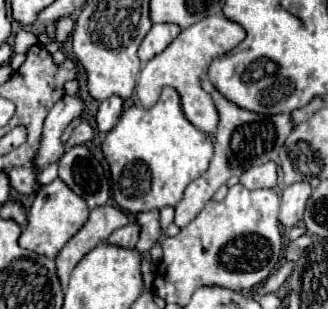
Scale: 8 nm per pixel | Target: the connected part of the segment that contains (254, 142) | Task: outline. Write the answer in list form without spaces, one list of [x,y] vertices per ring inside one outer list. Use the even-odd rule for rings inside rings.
[[[208,78],[202,80],[202,88],[214,98],[214,104],[216,104],[218,114],[220,114],[220,124],[218,124],[218,132],[216,132],[216,140],[214,140],[214,156],[210,160],[208,170],[200,178],[196,178],[188,184],[184,198],[176,204],[174,222],[180,228],[186,226],[188,222],[192,222],[192,218],[196,218],[200,214],[200,210],[214,196],[214,192],[222,184],[226,184],[232,174],[236,174],[236,168],[248,170],[252,166],[258,166],[258,164],[264,164],[264,162],[270,162],[270,160],[278,160],[278,150],[294,128],[290,114],[262,116],[262,114],[252,114],[250,110],[244,110],[244,108],[236,106],[234,102],[228,102],[228,98],[224,98],[212,86],[212,82],[208,82]]]

